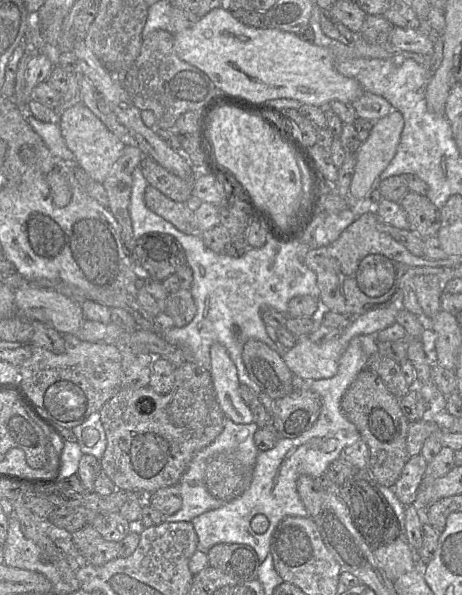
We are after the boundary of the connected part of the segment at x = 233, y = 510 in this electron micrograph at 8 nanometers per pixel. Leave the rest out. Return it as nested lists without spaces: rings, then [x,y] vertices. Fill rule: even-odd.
[[[356,336],[341,356],[333,377],[307,382],[322,401],[317,421],[301,436],[294,439],[279,438],[272,449],[259,452],[252,484],[240,497],[193,519],[192,525],[198,535],[198,550],[207,553],[219,543],[246,544],[255,550],[261,564],[270,553],[273,533],[280,521],[287,516],[309,516],[299,496],[297,480],[301,475],[316,478],[326,474],[328,466],[340,457],[342,450],[361,438],[355,425],[342,414],[340,402],[357,375],[365,369],[368,358],[376,352],[375,336]],[[256,515],[264,515],[269,521],[267,530],[262,534],[257,534],[251,528],[251,521]]]

